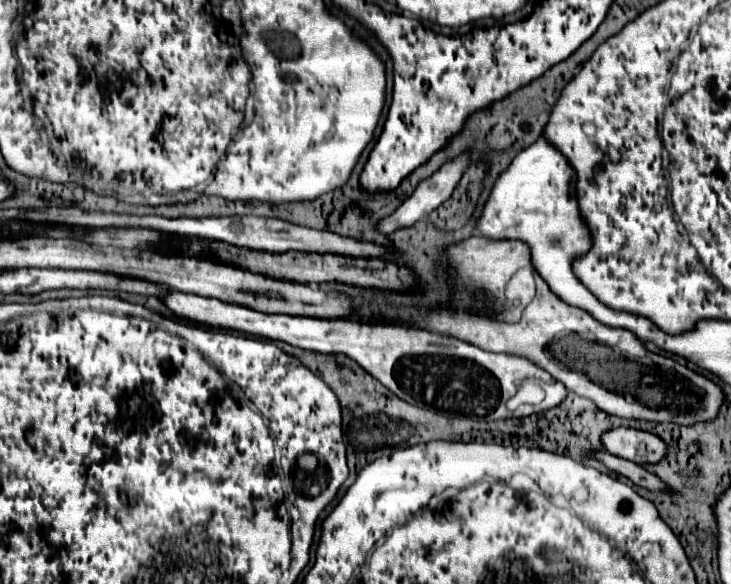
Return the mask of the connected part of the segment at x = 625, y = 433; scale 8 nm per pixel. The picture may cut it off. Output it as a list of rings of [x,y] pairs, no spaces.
[[[613,428],[605,432],[601,440],[609,454],[635,464],[657,464],[667,456],[669,450],[659,436],[635,428]]]

